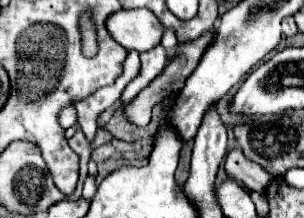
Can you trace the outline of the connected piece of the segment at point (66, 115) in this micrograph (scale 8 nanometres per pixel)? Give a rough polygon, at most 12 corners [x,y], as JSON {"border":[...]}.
{"border":[[64,107],[58,115],[62,129],[76,123],[76,111]]}

